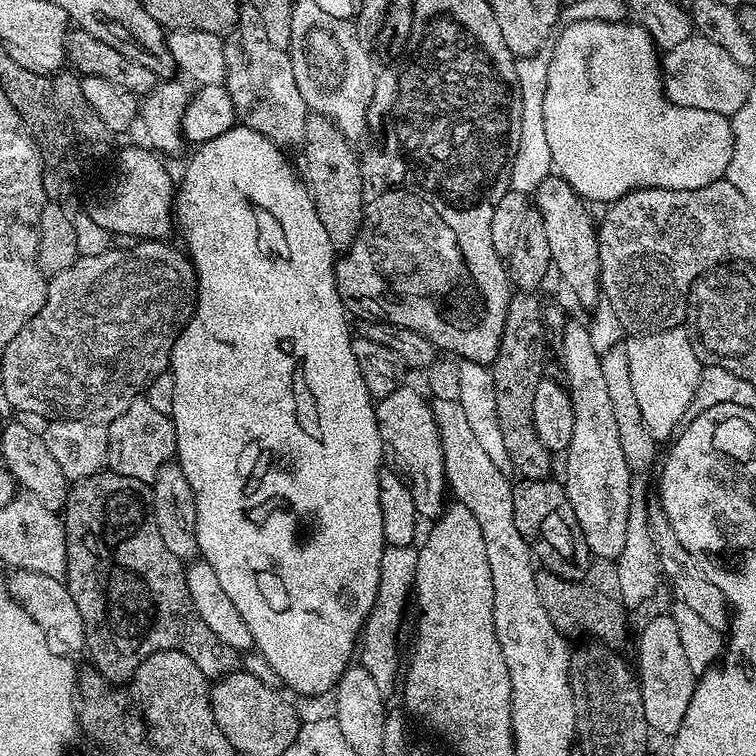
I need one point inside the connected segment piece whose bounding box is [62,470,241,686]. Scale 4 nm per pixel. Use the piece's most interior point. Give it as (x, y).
(131, 591)

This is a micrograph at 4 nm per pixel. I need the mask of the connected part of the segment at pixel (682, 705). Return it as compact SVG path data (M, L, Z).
M671 615L654 617L640 632L640 672L638 668L642 710L653 733L661 732L665 738L675 736L682 726L682 718L686 718L697 679L690 662L686 662L682 638L678 638L678 626L674 626Z

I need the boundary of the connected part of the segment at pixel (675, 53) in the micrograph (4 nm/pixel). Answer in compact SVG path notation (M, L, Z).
M693 34L678 46L663 53L662 75L664 77L664 95L670 102L674 102L678 106L690 106L698 110L717 112L727 117L731 117L740 101L746 99L748 93L754 88L753 73L749 69L734 62L734 58L730 58L730 54L726 54L726 50L722 50L722 46L718 46L718 42L710 42L710 38L699 34Z

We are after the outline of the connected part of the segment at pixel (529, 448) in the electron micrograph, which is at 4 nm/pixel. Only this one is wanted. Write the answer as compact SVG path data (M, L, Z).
M517 291L515 295L511 297L508 301L508 313L506 314L506 324L502 330L502 340L498 346L498 354L496 355L496 360L492 365L490 365L490 371L492 377L494 378L494 390L496 391L496 421L498 422L498 427L502 430L502 439L506 442L506 454L510 454L510 462L512 463L512 468L515 471L520 471L519 474L523 479L526 480L542 480L549 475L548 472L552 468L553 457L550 455L548 449L542 446L542 442L536 437L536 431L534 430L534 422L532 421L532 399L534 398L534 390L538 390L541 379L543 377L542 364L546 357L545 346L543 342L543 328L542 328L542 314L540 313L540 308L542 305L541 298L538 298L536 292L521 292Z

